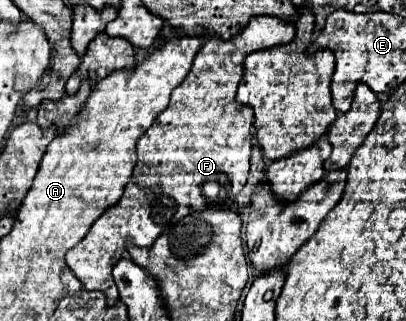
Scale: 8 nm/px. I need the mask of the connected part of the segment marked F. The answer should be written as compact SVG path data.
M253 17L247 27L233 39L223 41L217 37L209 37L203 47L197 51L193 67L183 83L173 91L169 107L159 113L153 125L145 131L145 135L137 143L137 165L125 191L117 205L109 207L91 227L87 237L77 243L73 249L67 251L67 265L77 275L87 291L103 291L107 295L109 305L117 303L117 287L111 269L127 251L127 245L133 243L137 247L151 247L155 239L173 227L185 215L205 211L205 209L235 209L235 207L221 207L235 203L235 197L243 189L249 173L249 157L251 157L251 129L253 129L253 109L249 105L241 105L235 101L235 93L243 75L243 59L245 55L269 49L275 45L289 43L295 35L293 23L273 19L273 17Z

